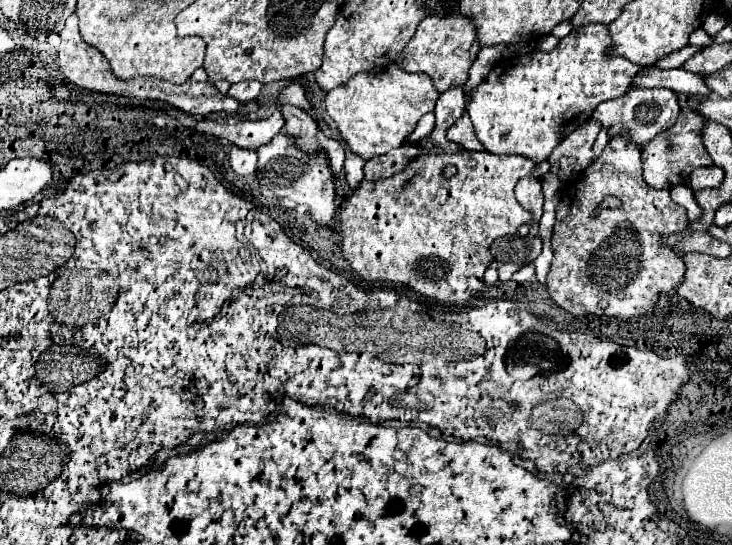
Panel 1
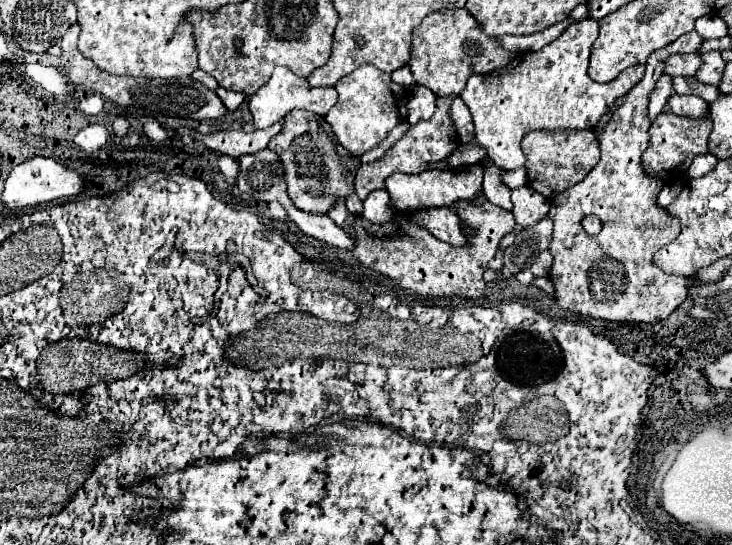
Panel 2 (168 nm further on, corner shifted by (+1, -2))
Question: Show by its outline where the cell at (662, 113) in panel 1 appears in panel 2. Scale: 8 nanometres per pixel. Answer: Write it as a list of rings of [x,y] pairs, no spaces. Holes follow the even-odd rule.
[[[662,75],[654,87],[654,91],[650,93],[650,99],[648,99],[648,119],[654,121],[660,113],[664,113],[666,105],[668,105],[668,99],[672,97],[674,93],[674,87],[672,87],[672,77],[668,75]]]

